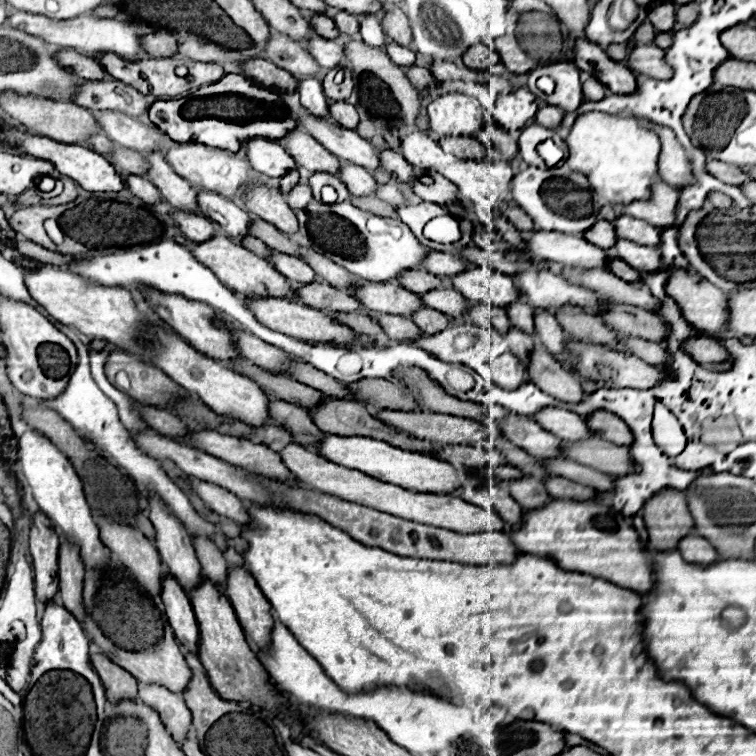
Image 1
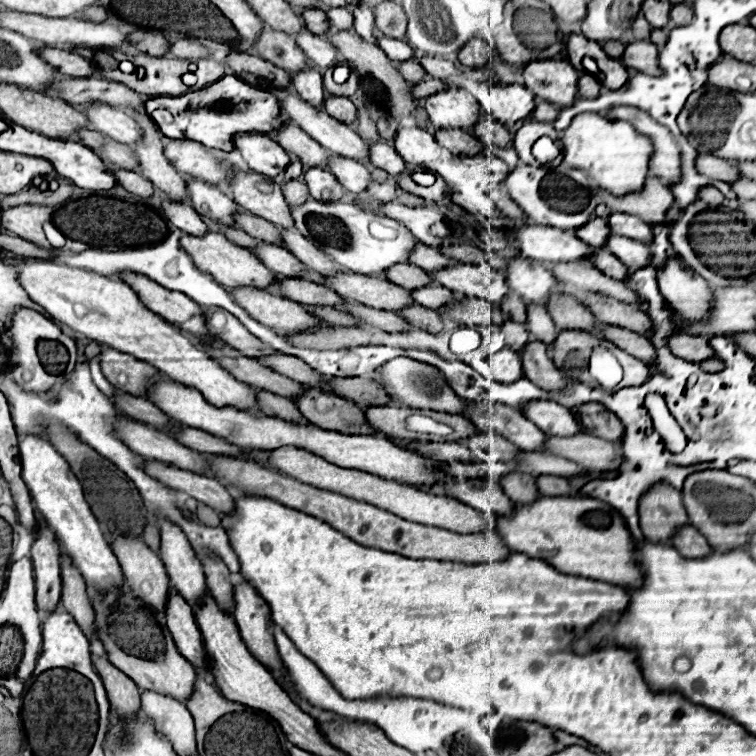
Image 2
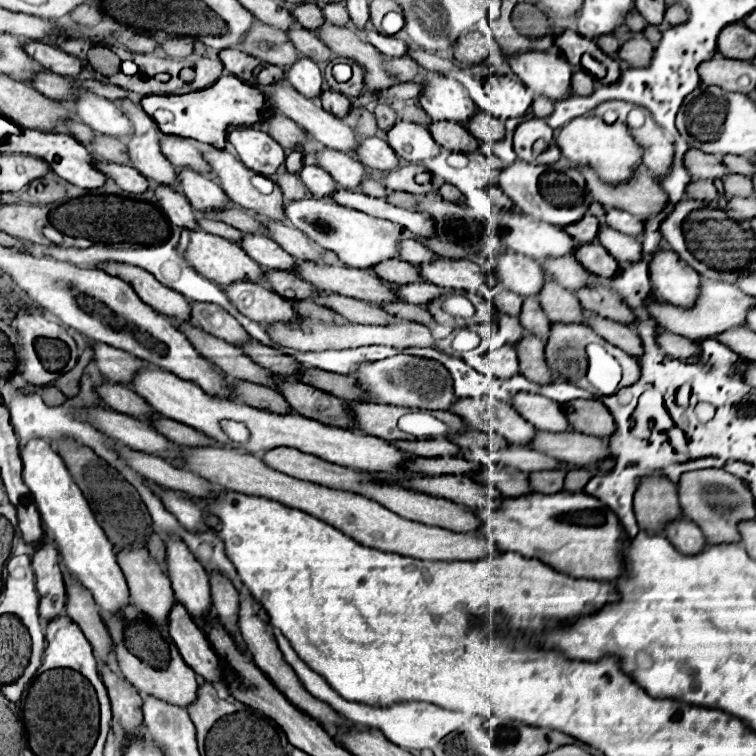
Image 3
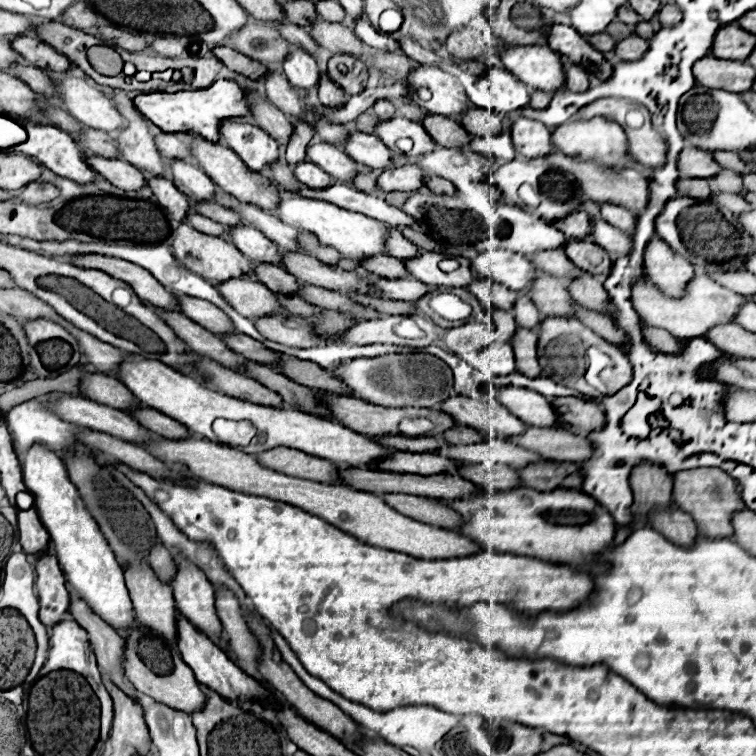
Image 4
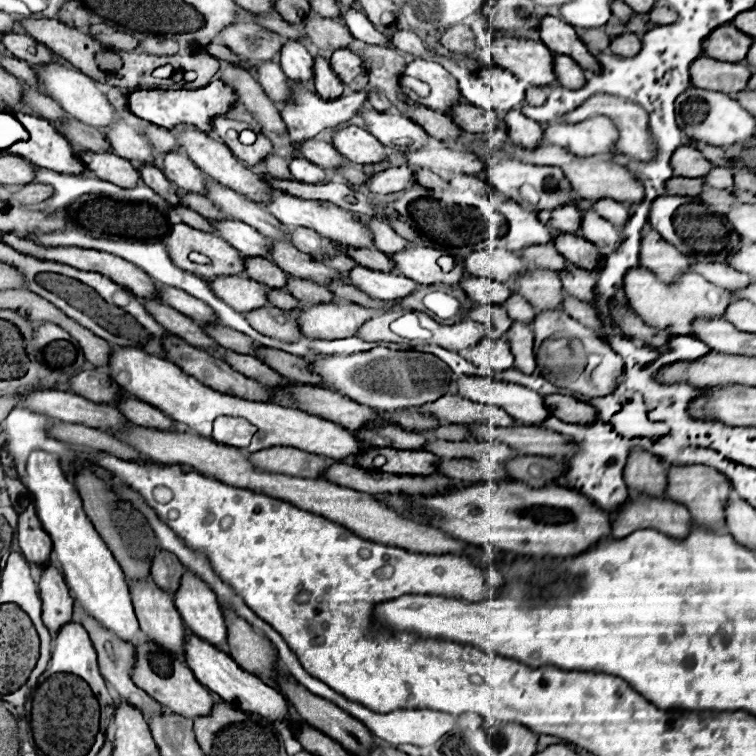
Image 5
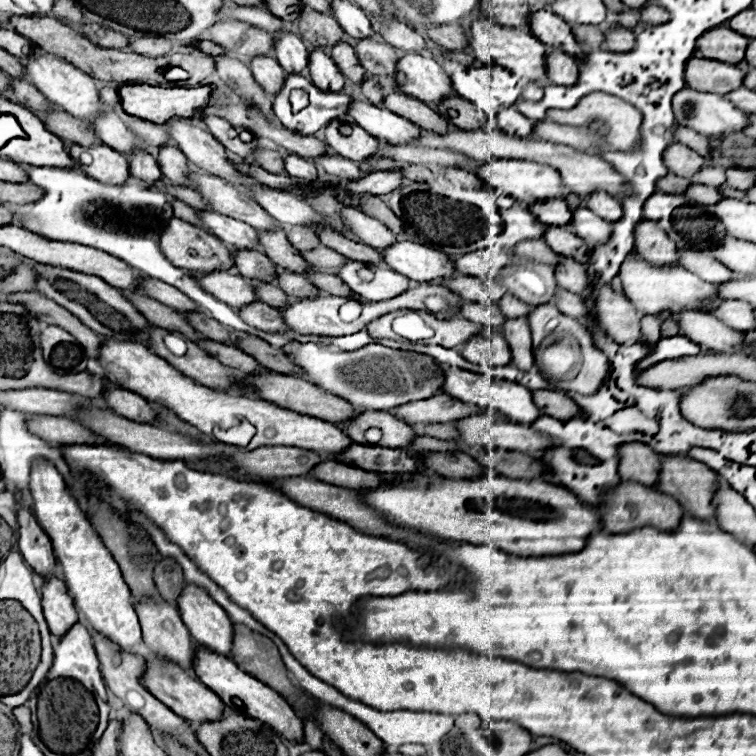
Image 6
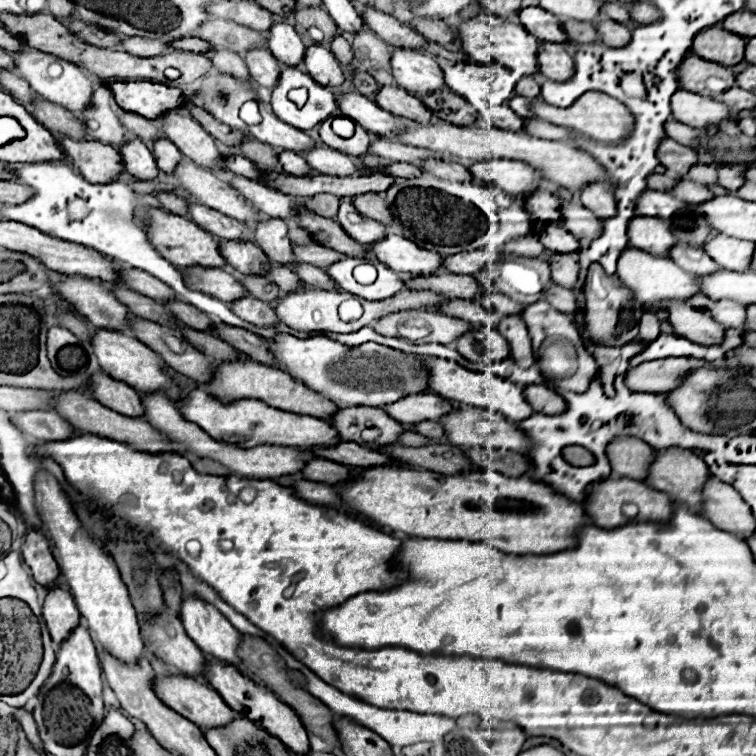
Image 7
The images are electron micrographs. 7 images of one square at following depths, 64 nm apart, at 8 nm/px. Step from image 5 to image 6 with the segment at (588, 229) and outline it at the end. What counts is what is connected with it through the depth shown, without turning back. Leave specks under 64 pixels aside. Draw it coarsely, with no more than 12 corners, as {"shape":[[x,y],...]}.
{"shape":[[584,206],[572,210],[568,226],[574,234],[606,242],[610,222]]}

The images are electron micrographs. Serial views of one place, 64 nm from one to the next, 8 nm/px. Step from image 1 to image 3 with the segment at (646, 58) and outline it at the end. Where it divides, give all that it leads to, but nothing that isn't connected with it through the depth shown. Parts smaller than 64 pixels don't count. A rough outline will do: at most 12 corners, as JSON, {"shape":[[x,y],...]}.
{"shape":[[634,36],[620,46],[618,58],[640,66],[654,46],[644,36]]}

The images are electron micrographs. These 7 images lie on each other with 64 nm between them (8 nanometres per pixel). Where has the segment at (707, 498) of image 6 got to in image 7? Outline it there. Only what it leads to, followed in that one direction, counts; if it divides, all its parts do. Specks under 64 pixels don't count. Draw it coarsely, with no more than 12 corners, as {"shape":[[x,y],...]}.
{"shape":[[684,448],[656,450],[646,484],[702,508],[704,460]]}

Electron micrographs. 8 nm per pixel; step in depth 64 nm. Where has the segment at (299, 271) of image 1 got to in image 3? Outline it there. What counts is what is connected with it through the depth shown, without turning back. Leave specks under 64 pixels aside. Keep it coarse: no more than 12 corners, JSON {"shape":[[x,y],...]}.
{"shape":[[264,234],[238,244],[268,270],[294,270],[294,258]]}

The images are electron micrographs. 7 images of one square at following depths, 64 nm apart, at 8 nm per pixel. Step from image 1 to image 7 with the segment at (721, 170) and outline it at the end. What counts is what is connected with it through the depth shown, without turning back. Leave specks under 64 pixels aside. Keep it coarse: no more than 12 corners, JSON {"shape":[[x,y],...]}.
{"shape":[[664,138],[656,158],[670,172],[684,178],[698,162],[688,146]]}

